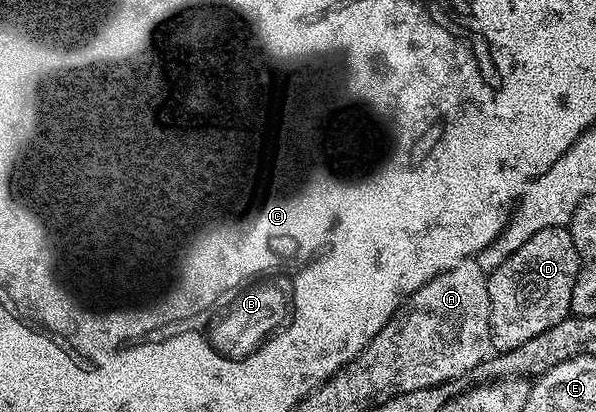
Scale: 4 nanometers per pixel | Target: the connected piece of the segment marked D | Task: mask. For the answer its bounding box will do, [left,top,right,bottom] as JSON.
[486,227,580,353]

